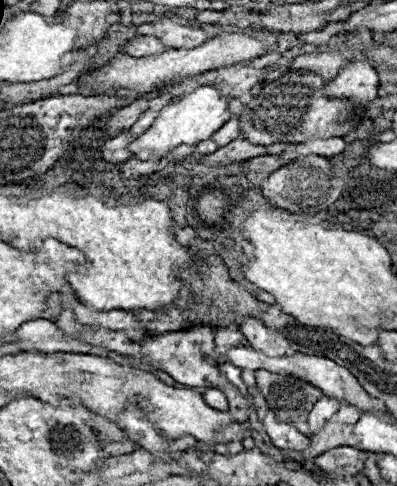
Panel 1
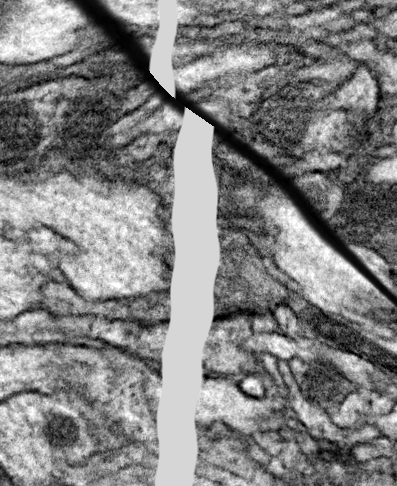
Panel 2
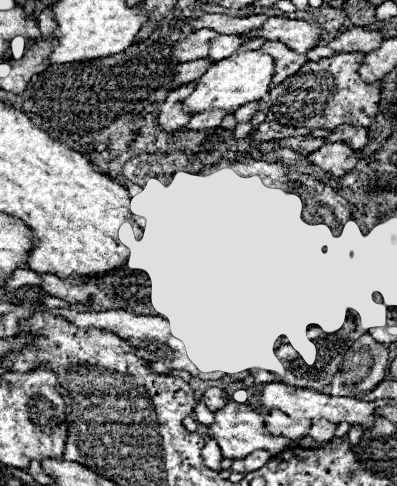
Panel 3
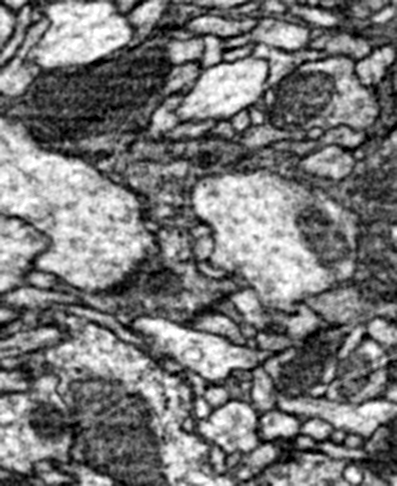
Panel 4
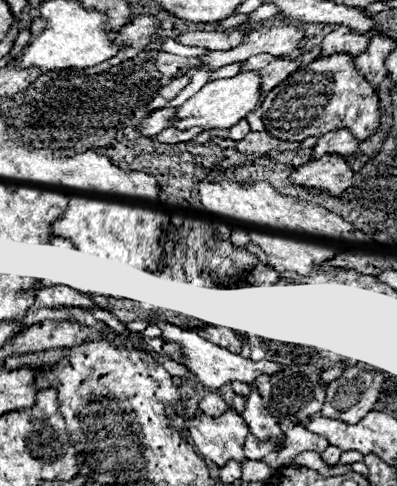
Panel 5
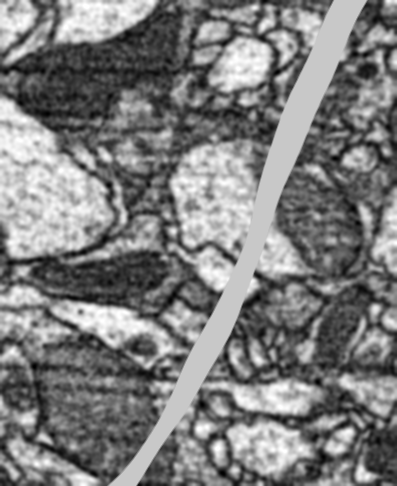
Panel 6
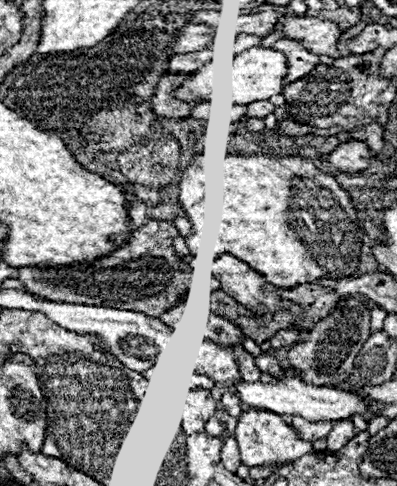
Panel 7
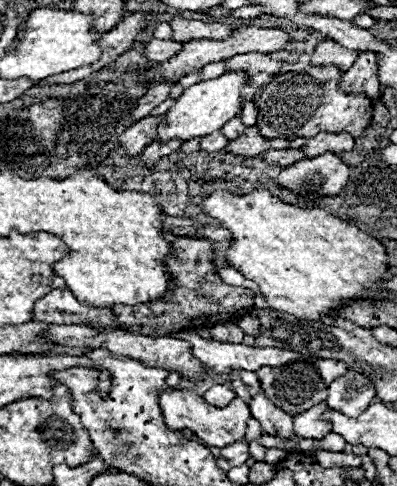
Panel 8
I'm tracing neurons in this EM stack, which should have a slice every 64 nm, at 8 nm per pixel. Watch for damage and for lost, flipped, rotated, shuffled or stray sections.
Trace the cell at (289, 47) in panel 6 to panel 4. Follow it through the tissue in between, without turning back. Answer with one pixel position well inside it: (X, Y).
(281, 63)

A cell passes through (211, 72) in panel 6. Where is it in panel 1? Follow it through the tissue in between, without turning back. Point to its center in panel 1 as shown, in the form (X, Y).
(201, 114)

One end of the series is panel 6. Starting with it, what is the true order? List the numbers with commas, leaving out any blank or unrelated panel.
6, 7, 3, 4, 5, 8, 2, 1

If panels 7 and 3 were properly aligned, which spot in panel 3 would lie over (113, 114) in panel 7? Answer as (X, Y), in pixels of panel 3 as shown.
(128, 117)

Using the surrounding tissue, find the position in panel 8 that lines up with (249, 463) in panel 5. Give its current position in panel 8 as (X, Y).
(256, 446)

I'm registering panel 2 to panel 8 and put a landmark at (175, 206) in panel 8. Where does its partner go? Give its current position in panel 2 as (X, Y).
(167, 194)

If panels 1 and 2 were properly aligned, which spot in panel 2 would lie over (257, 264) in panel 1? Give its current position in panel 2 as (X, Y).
(288, 253)

